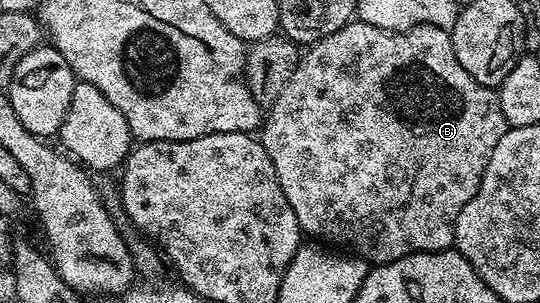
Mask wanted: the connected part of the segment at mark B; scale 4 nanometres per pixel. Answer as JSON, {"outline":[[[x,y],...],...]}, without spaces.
{"outline":[[[354,20],[339,28],[339,32],[331,32],[331,36],[312,43],[306,50],[309,51],[306,54],[304,51],[298,57],[295,72],[291,72],[291,80],[287,80],[283,92],[279,92],[279,100],[275,100],[259,130],[259,140],[267,156],[271,156],[271,164],[283,188],[283,196],[287,196],[287,204],[291,204],[302,231],[308,237],[309,234],[313,237],[310,239],[320,240],[322,243],[334,242],[337,245],[334,247],[337,248],[350,246],[354,250],[350,251],[358,259],[369,264],[394,262],[408,254],[422,254],[428,250],[450,249],[454,245],[453,233],[459,220],[459,212],[463,212],[463,208],[467,208],[467,200],[477,194],[477,183],[487,168],[487,160],[491,152],[495,152],[495,144],[503,140],[507,129],[497,90],[492,86],[479,84],[479,80],[475,80],[475,76],[471,76],[471,72],[467,72],[467,68],[459,64],[452,33],[438,26],[384,30],[375,28],[375,24]]]}

